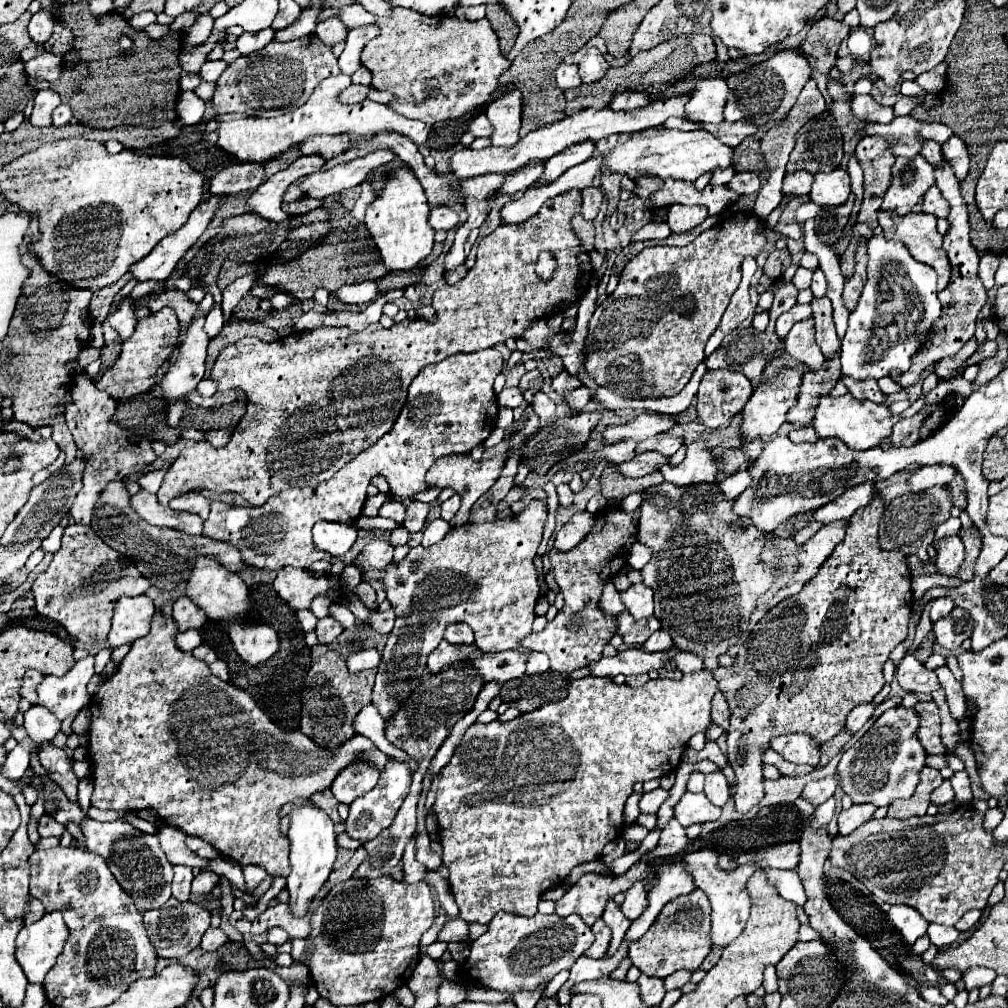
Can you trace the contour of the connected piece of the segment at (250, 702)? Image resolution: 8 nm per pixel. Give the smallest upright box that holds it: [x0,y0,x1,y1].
[88,611,388,877]

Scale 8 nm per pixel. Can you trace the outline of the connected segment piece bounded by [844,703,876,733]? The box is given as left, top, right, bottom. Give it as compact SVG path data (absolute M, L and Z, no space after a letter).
M864 703L864 705L854 707L854 709L848 713L848 719L846 719L844 729L846 729L846 731L850 731L850 733L860 731L860 727L870 719L870 715L872 715L872 711L874 711L874 707L876 707L874 703Z

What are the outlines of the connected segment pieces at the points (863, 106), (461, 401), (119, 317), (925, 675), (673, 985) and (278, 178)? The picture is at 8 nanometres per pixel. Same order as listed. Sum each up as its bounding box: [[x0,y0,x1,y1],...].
[[852,95,894,123],[202,349,504,569],[108,297,136,339],[896,653,940,693],[664,971,692,991],[246,155,324,225]]

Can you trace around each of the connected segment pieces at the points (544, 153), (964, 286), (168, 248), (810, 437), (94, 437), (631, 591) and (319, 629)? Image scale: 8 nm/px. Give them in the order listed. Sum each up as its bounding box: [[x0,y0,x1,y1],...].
[[448,95,686,179],[890,159,988,387],[130,195,224,281],[788,425,818,443],[64,373,156,525],[620,583,654,619],[316,615,342,645]]

